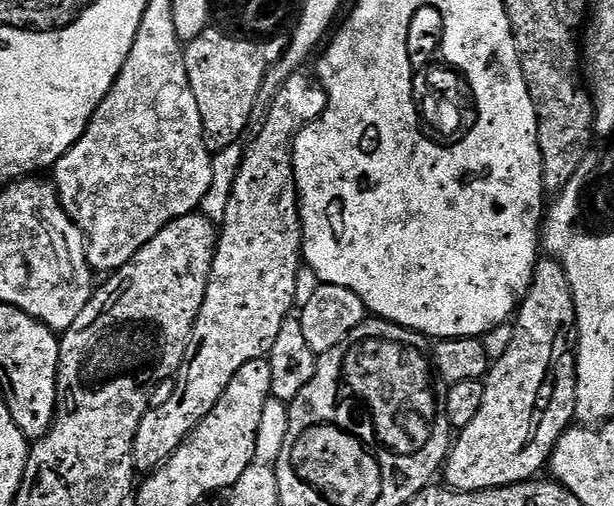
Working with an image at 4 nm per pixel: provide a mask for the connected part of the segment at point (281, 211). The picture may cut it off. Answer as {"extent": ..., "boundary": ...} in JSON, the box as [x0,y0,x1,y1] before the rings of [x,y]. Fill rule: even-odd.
{"extent":[133,74,329,473],"boundary":[[[305,74],[292,75],[278,89],[272,103],[268,104],[266,111],[269,112],[266,113],[257,136],[250,141],[249,147],[247,143],[244,148],[241,168],[227,201],[225,218],[219,224],[217,250],[213,252],[203,309],[199,309],[199,317],[189,338],[189,348],[185,351],[185,359],[172,384],[173,392],[161,404],[158,402],[150,406],[143,421],[139,421],[139,433],[135,433],[133,461],[138,472],[148,473],[170,459],[181,442],[197,428],[199,421],[203,421],[203,417],[207,417],[207,413],[215,409],[219,397],[223,397],[227,385],[231,385],[231,377],[235,377],[235,373],[239,373],[239,369],[243,369],[247,361],[268,356],[271,345],[275,345],[275,337],[279,337],[279,329],[283,329],[283,321],[290,318],[292,311],[289,310],[294,310],[299,284],[297,270],[303,267],[303,256],[301,213],[297,182],[293,176],[293,138],[308,123],[315,122],[329,103],[321,84],[312,74]]]}

